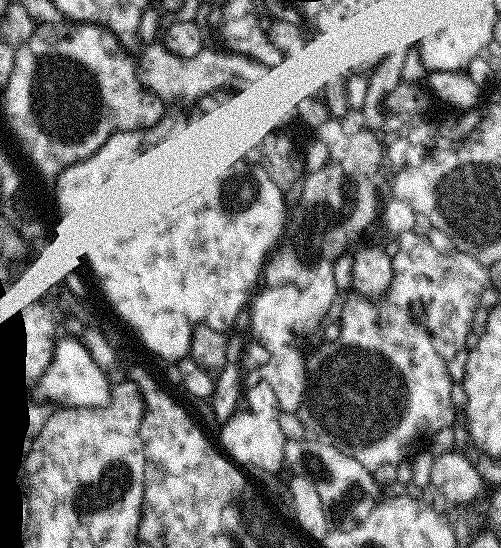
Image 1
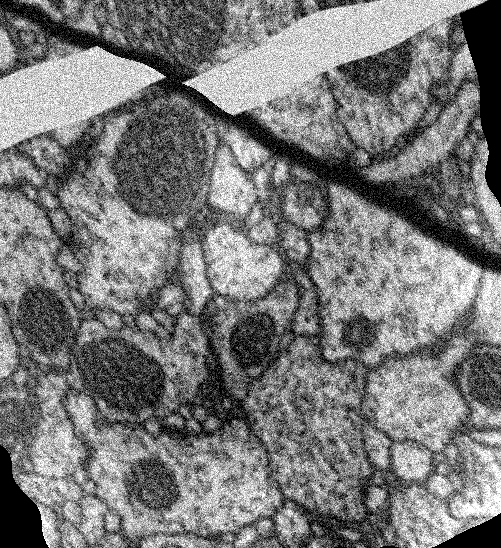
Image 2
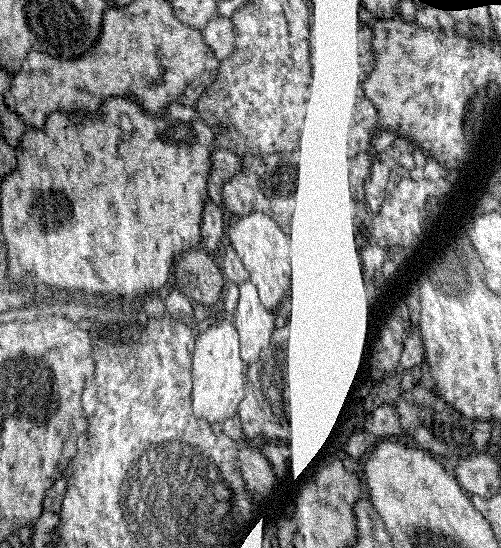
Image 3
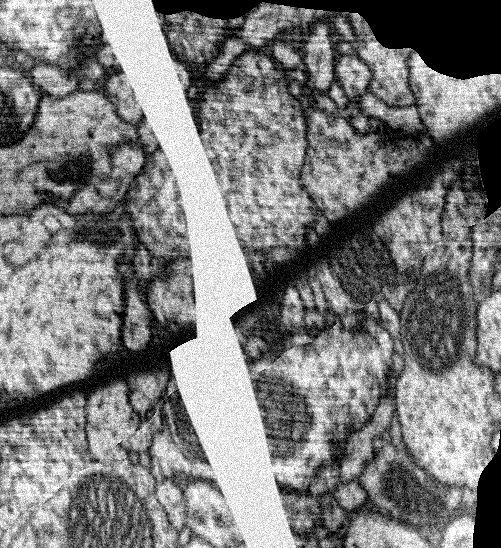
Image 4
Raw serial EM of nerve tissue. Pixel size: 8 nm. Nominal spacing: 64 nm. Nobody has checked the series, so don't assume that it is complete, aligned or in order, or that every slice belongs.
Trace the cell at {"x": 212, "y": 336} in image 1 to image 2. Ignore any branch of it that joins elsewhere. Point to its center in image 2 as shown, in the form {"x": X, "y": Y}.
{"x": 301, "y": 204}

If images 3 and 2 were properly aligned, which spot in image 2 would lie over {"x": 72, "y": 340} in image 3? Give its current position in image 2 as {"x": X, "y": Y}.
{"x": 361, "y": 135}

